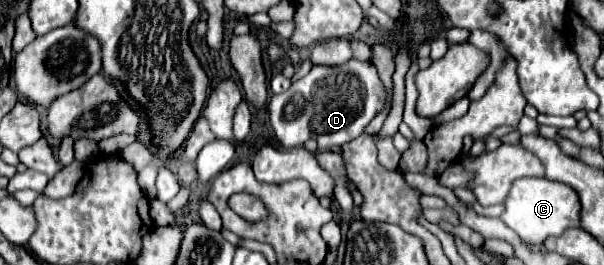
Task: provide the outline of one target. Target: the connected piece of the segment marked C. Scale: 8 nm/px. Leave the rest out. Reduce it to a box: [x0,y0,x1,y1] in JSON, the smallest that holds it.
[499,178,579,246]

